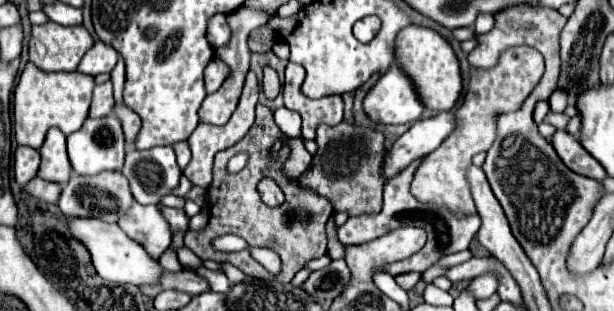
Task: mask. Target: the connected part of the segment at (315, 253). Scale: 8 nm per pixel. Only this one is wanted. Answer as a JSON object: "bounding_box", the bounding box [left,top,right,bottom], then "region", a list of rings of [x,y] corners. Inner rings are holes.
{"bounding_box":[184,105,334,283],"region":[[[256,105],[256,121],[254,121],[252,129],[234,147],[230,147],[226,151],[220,151],[216,155],[216,159],[214,159],[214,181],[208,187],[210,221],[208,221],[208,225],[204,229],[188,231],[184,235],[184,245],[190,251],[194,251],[202,261],[206,261],[206,259],[212,259],[212,261],[218,261],[218,263],[224,261],[224,263],[232,263],[234,267],[238,267],[240,271],[244,271],[244,273],[248,273],[248,275],[252,275],[256,279],[262,279],[262,281],[268,281],[268,283],[272,283],[272,281],[290,283],[292,277],[306,265],[306,261],[322,257],[326,253],[326,221],[334,213],[334,207],[324,195],[318,195],[316,191],[312,191],[308,187],[302,187],[296,179],[290,179],[284,173],[280,173],[280,165],[290,157],[288,139],[290,137],[286,133],[282,133],[280,127],[274,123],[274,111],[268,109],[266,105]],[[276,141],[282,141],[284,149],[280,151],[280,159],[274,165],[270,165],[268,155],[270,155],[270,147]],[[240,151],[248,151],[250,161],[240,173],[232,175],[232,173],[226,171],[226,165],[228,165],[230,157],[240,153]],[[262,177],[272,177],[280,185],[280,189],[286,195],[284,205],[280,205],[280,207],[264,207],[264,203],[262,203],[262,199],[258,195],[258,189],[256,189],[256,185],[260,183]],[[290,211],[302,211],[308,217],[306,217],[306,221],[290,223],[288,221]],[[228,233],[234,233],[234,235],[242,237],[250,247],[270,247],[270,249],[274,249],[282,257],[280,275],[276,277],[276,275],[264,273],[262,265],[252,259],[248,249],[234,251],[234,253],[216,251],[212,247],[212,241],[216,237],[228,235]]]}

